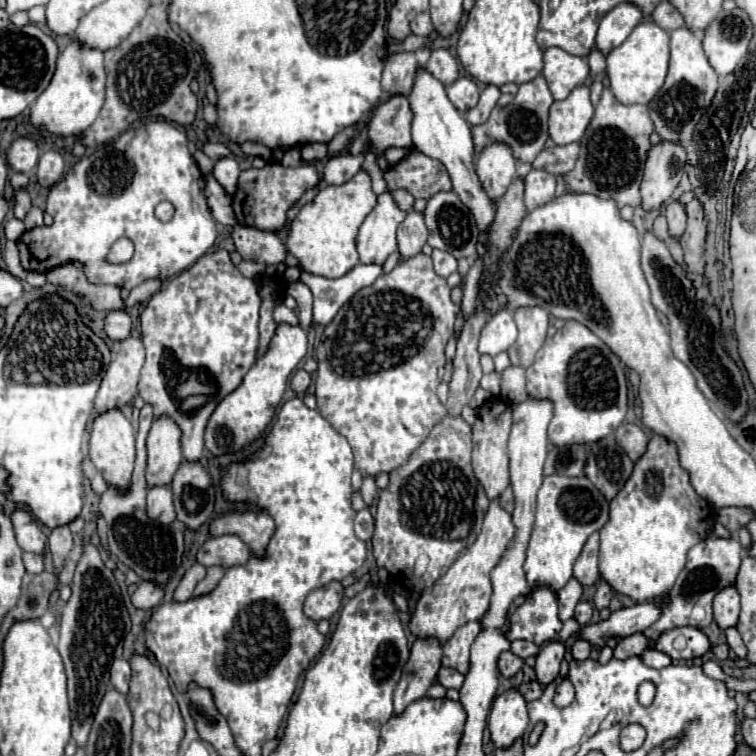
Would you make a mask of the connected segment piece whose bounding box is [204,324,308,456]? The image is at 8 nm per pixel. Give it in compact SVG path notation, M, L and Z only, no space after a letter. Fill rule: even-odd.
M278 324L274 336L270 338L268 350L260 358L256 358L252 368L246 372L242 384L232 394L228 394L212 412L204 434L206 448L212 454L222 456L226 452L238 452L242 446L250 444L254 438L258 438L264 432L266 424L274 416L274 408L282 400L288 376L306 354L306 344L308 344L306 332L300 324L296 326Z

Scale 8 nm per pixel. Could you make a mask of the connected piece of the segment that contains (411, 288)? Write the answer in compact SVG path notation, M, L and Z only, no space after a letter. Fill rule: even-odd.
M418 254L410 260L404 260L400 262L392 272L388 274L382 274L372 286L368 288L362 288L360 292L356 292L340 310L338 314L334 316L334 320L324 328L324 336L322 336L322 342L316 350L316 360L318 360L318 370L316 370L316 402L318 402L318 410L320 414L332 424L332 428L336 432L340 432L348 444L352 446L352 452L354 452L354 468L362 474L362 476L370 476L370 478L376 478L380 472L386 472L390 474L392 470L398 470L402 464L408 462L408 458L412 456L414 450L420 448L420 444L430 436L432 428L436 424L442 422L442 418L446 416L446 408L440 404L438 396L436 396L436 388L440 384L438 380L438 370L446 364L446 356L444 356L444 348L446 348L446 342L448 338L452 336L452 328L454 328L454 320L456 320L456 314L458 314L458 306L450 300L450 286L446 282L446 278L440 278L434 268L432 268L432 258L426 256L426 254Z

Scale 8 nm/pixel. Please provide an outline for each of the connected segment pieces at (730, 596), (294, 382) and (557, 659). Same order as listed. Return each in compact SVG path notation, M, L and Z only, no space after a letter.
M730 586L718 592L718 596L714 598L714 620L720 626L720 630L736 626L738 614L740 614L740 596L736 588Z
M296 370L296 374L292 376L292 380L290 380L290 386L292 386L292 390L298 394L298 396L304 396L306 394L306 390L308 390L308 386L310 386L310 382L312 382L312 378L310 378L310 374L306 372L306 370Z
M548 642L540 648L540 652L536 656L534 672L536 672L536 678L542 686L548 686L550 682L556 680L564 652L566 652L566 648L562 642Z

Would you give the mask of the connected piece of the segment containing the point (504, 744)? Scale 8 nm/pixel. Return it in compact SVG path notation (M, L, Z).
M508 690L506 694L498 696L492 704L488 718L492 744L496 748L510 748L514 740L522 738L526 728L528 728L528 710L522 694L518 690Z

